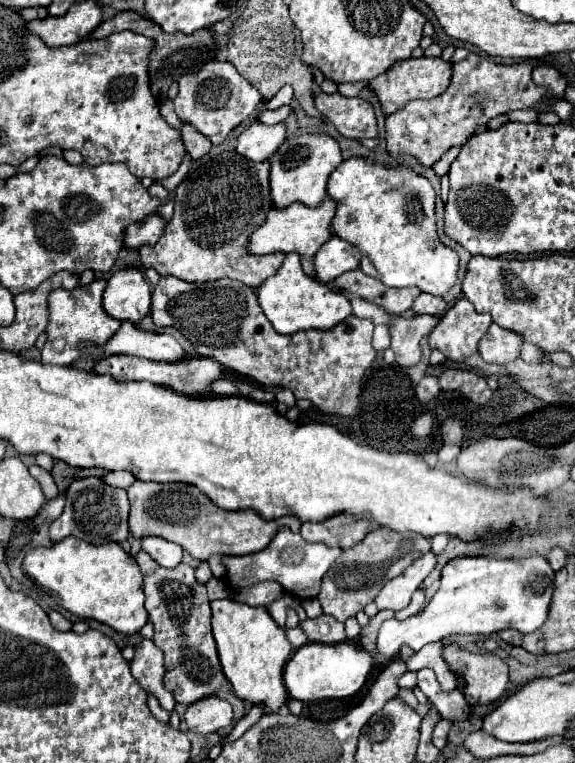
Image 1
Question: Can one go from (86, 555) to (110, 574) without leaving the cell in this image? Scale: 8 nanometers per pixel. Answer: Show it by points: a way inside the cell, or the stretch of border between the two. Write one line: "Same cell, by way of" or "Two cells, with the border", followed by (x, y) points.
Same cell, by way of (92, 569), (109, 569)

